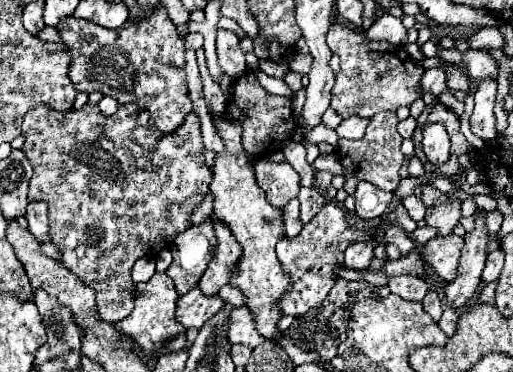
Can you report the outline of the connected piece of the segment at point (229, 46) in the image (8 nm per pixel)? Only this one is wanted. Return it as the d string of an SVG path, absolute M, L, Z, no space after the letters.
M217 30L217 58L223 72L231 78L239 78L247 70L245 54L239 48L239 40L229 30Z

